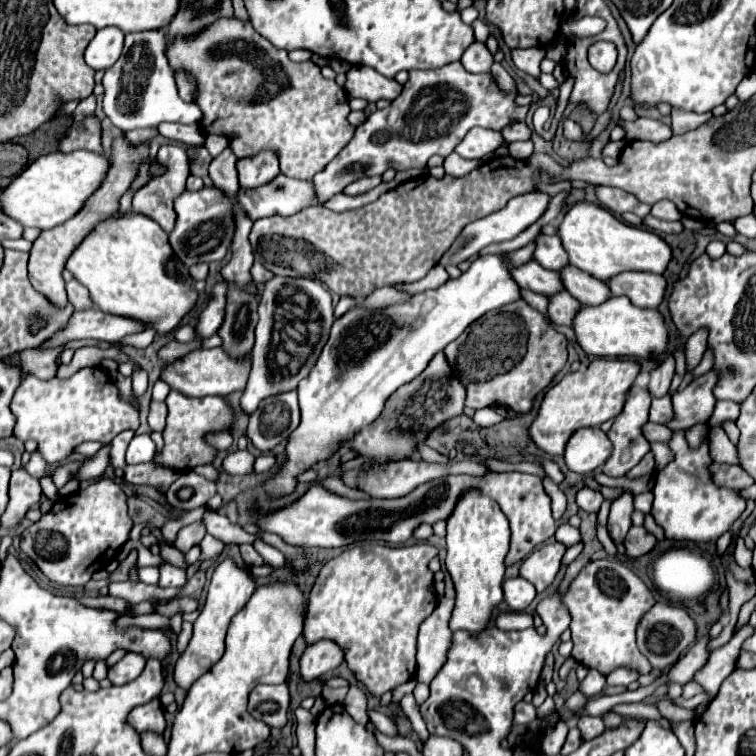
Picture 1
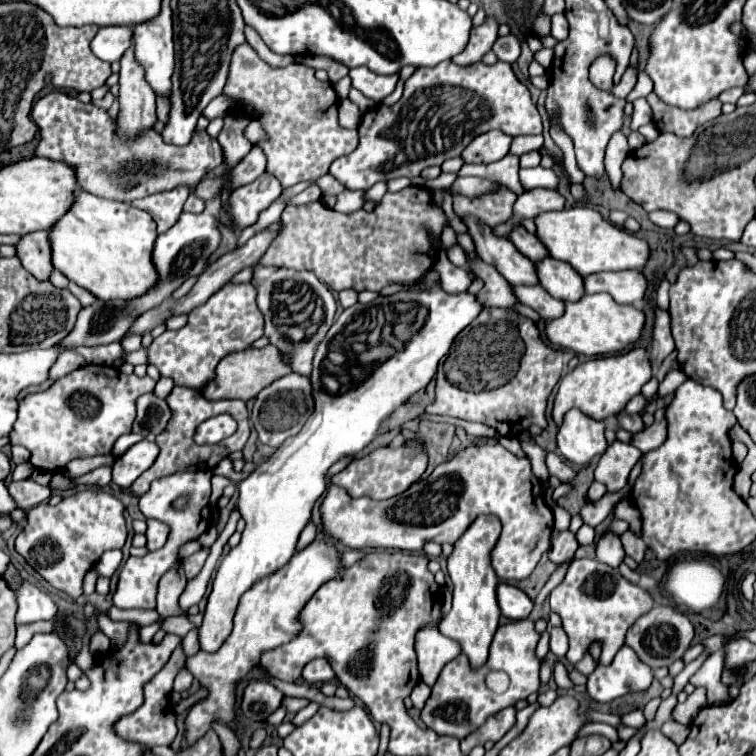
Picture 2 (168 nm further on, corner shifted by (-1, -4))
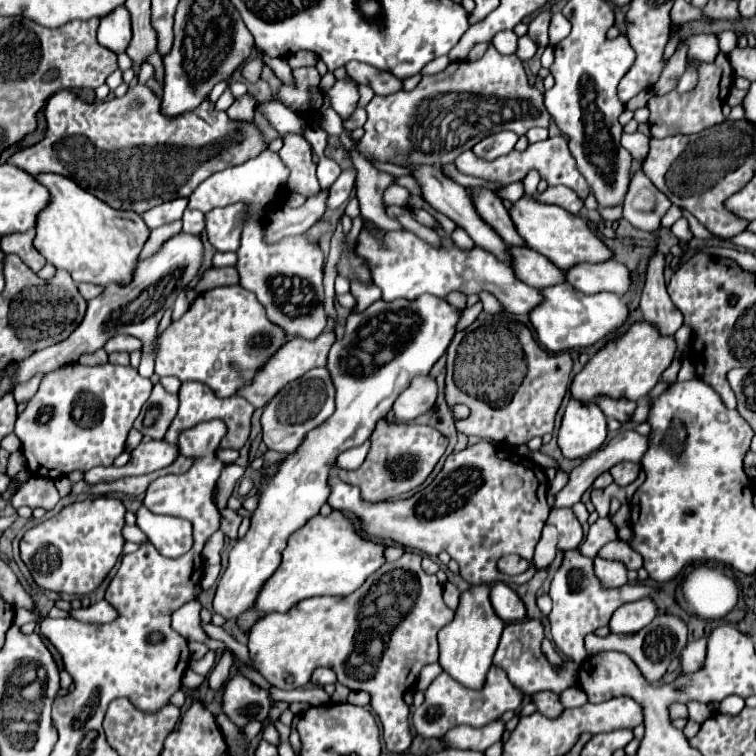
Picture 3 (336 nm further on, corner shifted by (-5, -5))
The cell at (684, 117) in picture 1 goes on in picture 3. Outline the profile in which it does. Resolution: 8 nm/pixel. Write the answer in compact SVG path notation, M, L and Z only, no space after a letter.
M720 53L712 65L700 65L698 69L698 85L692 93L666 93L666 95L654 95L648 101L650 109L650 133L656 139L668 137L668 135L692 135L698 131L704 131L724 119L722 115L722 103L726 101L730 89L732 89L732 79L734 71L730 67L728 55Z

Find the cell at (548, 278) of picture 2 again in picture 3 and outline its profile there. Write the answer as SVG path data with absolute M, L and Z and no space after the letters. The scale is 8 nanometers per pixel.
M510 247L512 253L512 269L518 279L536 289L554 287L566 281L566 271L554 267L546 257L538 255L538 251L530 247Z

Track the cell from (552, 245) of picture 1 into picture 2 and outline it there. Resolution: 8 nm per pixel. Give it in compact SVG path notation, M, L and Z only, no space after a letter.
M514 226L508 234L508 240L532 262L538 262L538 258L546 258L546 248L542 246L542 242L538 240L536 234L530 234L528 230L524 230L522 226Z

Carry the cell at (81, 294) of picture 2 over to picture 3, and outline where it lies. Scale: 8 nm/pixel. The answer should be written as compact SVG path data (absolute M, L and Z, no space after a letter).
M80 283L80 285L78 285L78 291L80 291L80 295L82 295L86 301L90 301L90 299L98 297L98 295L104 291L104 287L90 285L90 283Z

